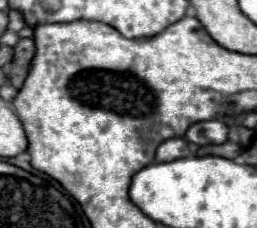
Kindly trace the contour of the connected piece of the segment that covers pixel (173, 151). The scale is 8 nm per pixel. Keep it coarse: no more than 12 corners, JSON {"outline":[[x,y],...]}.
{"outline":[[185,138],[159,144],[157,162],[171,162],[189,156]]}

